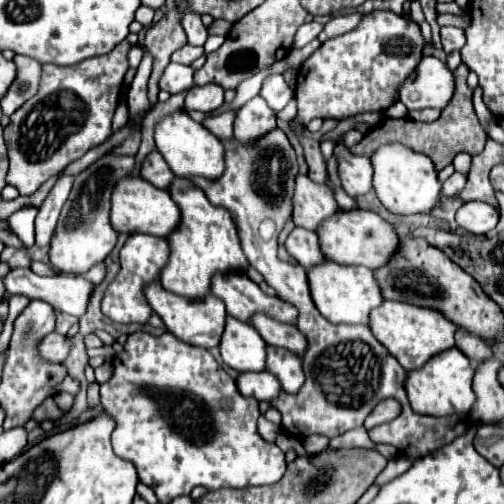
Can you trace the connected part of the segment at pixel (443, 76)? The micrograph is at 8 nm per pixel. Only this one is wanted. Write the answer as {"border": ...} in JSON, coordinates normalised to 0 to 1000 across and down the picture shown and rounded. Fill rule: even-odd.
{"border":[[[841,111],[794,175],[794,202],[810,218],[881,214],[901,179],[897,139],[861,111]]]}

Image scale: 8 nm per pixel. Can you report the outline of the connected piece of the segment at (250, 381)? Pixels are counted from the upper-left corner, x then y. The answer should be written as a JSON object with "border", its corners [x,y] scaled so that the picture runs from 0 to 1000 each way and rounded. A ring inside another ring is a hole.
{"border":[[[476,738],[468,750],[468,770],[480,786],[500,786],[508,794],[536,798],[560,774],[548,746],[536,738]]]}

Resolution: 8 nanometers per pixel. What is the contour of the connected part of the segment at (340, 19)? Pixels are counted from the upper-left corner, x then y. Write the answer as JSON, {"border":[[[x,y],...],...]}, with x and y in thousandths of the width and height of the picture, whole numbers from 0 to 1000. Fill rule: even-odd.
{"border":[[[706,24],[687,28],[687,32],[667,32],[667,36],[659,36],[655,44],[643,48],[639,63],[631,67],[631,79],[635,79],[635,83],[647,83],[647,79],[655,79],[655,75],[667,75],[667,71],[675,71],[675,67],[687,67],[687,63],[702,60],[714,40],[718,40],[718,28],[706,28]]]}

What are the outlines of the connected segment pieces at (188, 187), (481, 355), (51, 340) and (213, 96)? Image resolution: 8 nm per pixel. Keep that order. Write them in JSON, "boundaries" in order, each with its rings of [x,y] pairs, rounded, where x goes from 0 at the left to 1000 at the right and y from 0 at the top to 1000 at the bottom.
{"boundaries":[[[[349,349],[333,369],[333,381],[357,413],[357,444],[329,472],[337,508],[317,540],[317,563],[353,587],[401,591],[417,579],[417,556],[429,540],[484,536],[492,528],[492,516],[480,504],[468,448],[448,413],[421,409],[409,385],[373,353]]],[[[913,655],[905,659],[905,671],[901,671],[901,687],[921,698],[921,706],[937,718],[937,726],[944,722],[956,722],[960,714],[972,714],[976,710],[976,690],[956,679],[948,667],[925,659],[925,655]]],[[[103,659],[83,675],[75,694],[79,694],[79,706],[99,718],[127,718],[139,690],[143,690],[143,683],[139,683],[135,667],[119,667],[115,659]]],[[[433,167],[381,171],[369,190],[369,214],[377,218],[421,222],[421,218],[433,218],[440,206],[444,206],[444,179]]]]}

